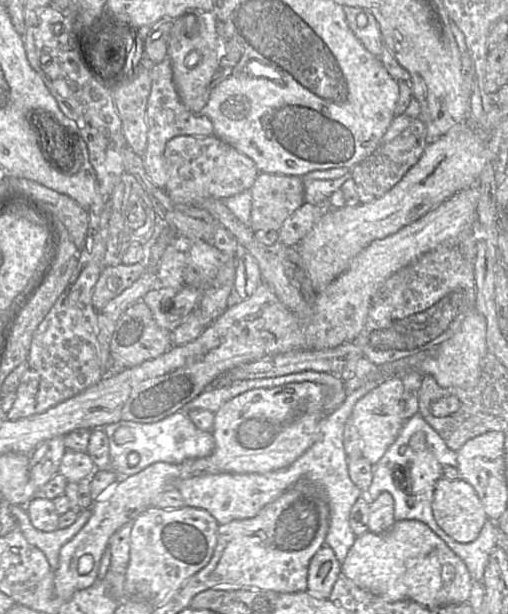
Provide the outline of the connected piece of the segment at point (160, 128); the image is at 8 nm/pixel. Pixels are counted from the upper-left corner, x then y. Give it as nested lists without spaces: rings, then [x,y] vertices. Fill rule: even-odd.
[[[168,56],[151,67],[150,77],[152,87],[146,109],[147,147],[142,160],[147,176],[157,187],[164,190],[167,183],[164,163],[164,150],[167,142],[180,135],[211,136],[213,135],[213,124],[208,117],[192,113],[181,101],[173,81],[172,65]]]

